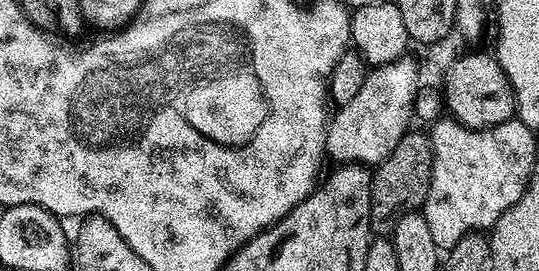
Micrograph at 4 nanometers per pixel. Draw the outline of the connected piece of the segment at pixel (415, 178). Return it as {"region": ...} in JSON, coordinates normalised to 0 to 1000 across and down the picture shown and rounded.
{"region":[[[761,483],[740,513],[733,557],[690,627],[688,838],[703,875],[722,875],[733,852],[740,808],[783,768],[796,716],[803,657],[803,528],[794,487]]]}

